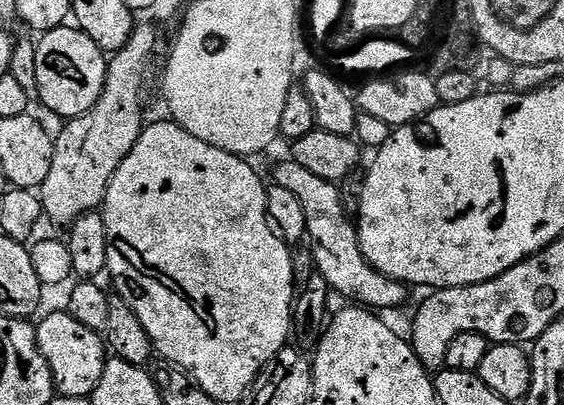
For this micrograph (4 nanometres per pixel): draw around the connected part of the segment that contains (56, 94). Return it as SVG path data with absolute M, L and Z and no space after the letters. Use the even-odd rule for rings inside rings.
M64 26L42 33L35 45L37 50L38 103L44 104L55 116L84 116L101 98L107 77L108 57L77 26Z

